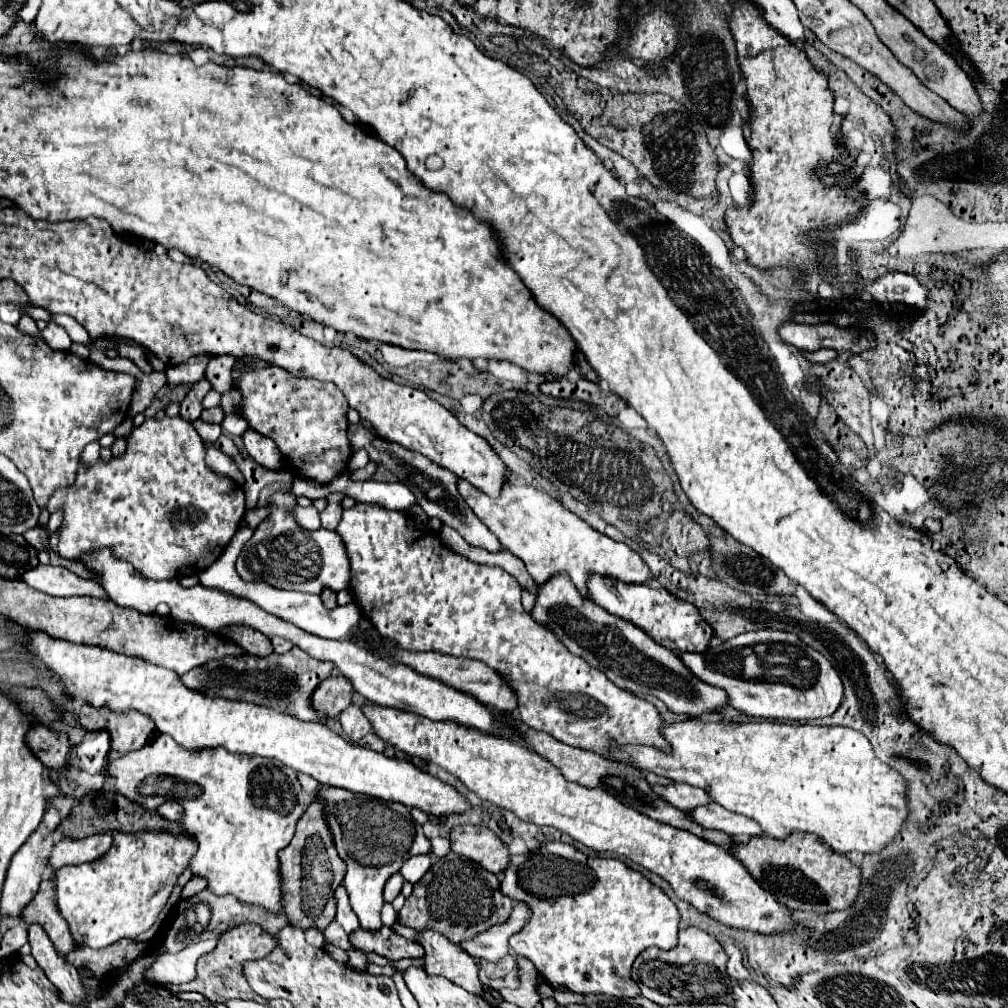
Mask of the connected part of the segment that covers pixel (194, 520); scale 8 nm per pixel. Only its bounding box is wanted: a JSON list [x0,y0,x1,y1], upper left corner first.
[45,417,245,579]

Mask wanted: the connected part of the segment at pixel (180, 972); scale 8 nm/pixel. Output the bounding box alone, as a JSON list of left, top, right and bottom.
[145,939,219,985]

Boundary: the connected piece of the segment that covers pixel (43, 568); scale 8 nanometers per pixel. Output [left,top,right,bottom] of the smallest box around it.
[21,565,109,599]

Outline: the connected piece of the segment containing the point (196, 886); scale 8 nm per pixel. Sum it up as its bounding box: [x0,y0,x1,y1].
[183,877,207,897]

